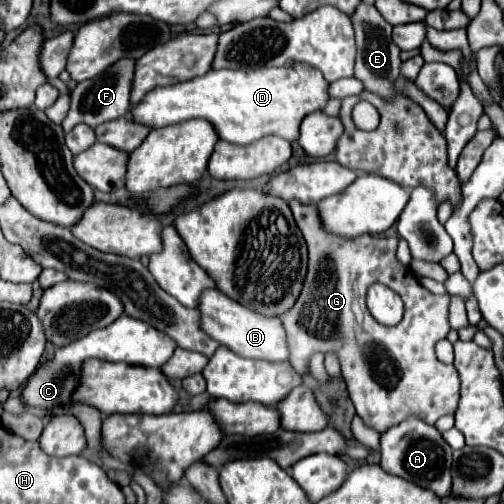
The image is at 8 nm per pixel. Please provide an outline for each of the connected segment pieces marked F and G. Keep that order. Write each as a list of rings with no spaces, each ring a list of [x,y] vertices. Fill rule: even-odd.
[[[121,58],[121,62],[115,62],[103,74],[99,74],[91,80],[79,82],[71,92],[71,108],[69,108],[67,118],[63,120],[63,130],[69,132],[79,122],[95,128],[103,122],[123,118],[131,106],[131,86],[133,86],[135,62],[137,62],[135,58]]]
[[[291,200],[289,206],[309,250],[303,290],[295,306],[281,316],[287,330],[291,366],[305,376],[313,354],[333,352],[341,362],[347,392],[359,418],[381,434],[409,414],[421,416],[427,424],[435,424],[443,414],[453,414],[459,400],[459,376],[455,366],[445,366],[435,356],[435,344],[445,340],[451,330],[447,320],[449,296],[433,296],[415,280],[411,268],[397,262],[397,238],[379,240],[371,234],[343,238],[329,234],[315,204],[305,206],[299,200]],[[373,282],[381,282],[401,296],[405,316],[397,326],[381,326],[369,314],[365,292]]]

